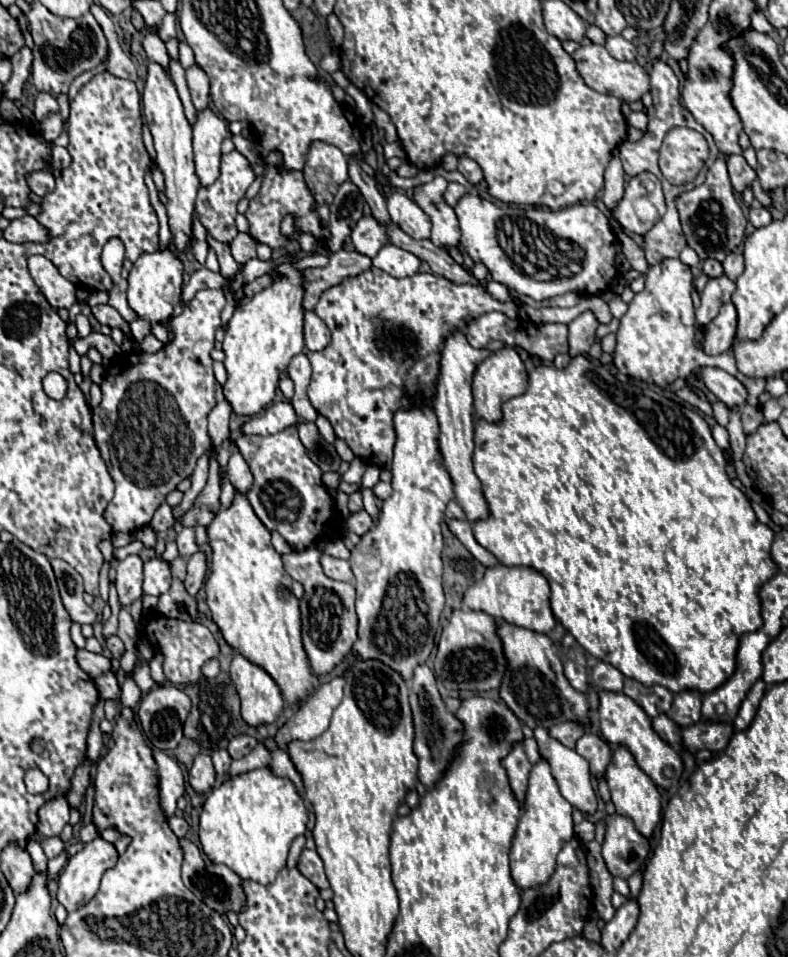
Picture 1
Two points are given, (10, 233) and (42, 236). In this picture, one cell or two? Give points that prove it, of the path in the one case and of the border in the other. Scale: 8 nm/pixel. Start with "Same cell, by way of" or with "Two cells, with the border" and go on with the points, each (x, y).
Same cell, by way of (26, 229)

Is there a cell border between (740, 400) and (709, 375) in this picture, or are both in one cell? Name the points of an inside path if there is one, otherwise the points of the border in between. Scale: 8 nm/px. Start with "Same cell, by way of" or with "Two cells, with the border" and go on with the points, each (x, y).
Same cell, by way of (734, 396), (726, 383)

